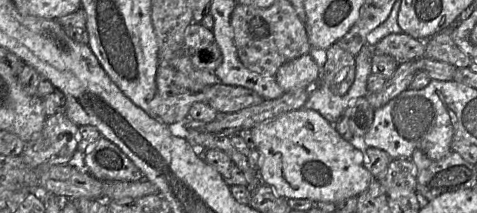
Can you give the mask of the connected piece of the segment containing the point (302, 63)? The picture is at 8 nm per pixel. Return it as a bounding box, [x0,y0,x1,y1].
[275,54,321,92]

